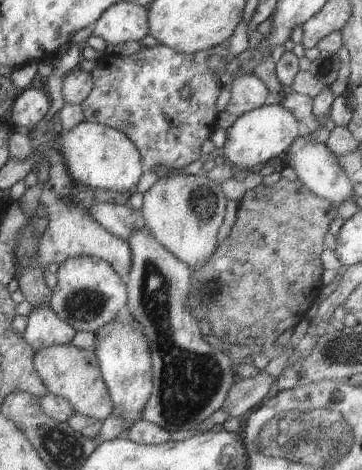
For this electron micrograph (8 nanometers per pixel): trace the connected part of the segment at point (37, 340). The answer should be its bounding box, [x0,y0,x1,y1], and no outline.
[21,306,76,350]

